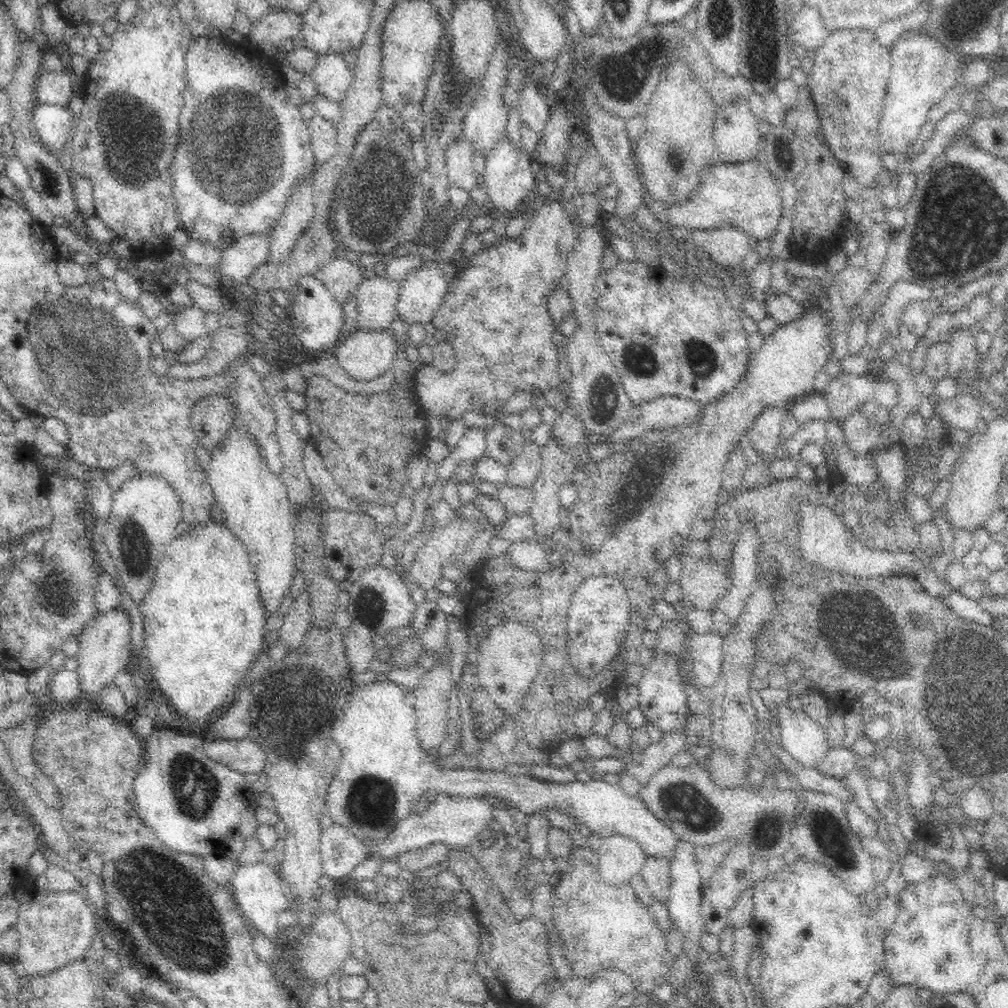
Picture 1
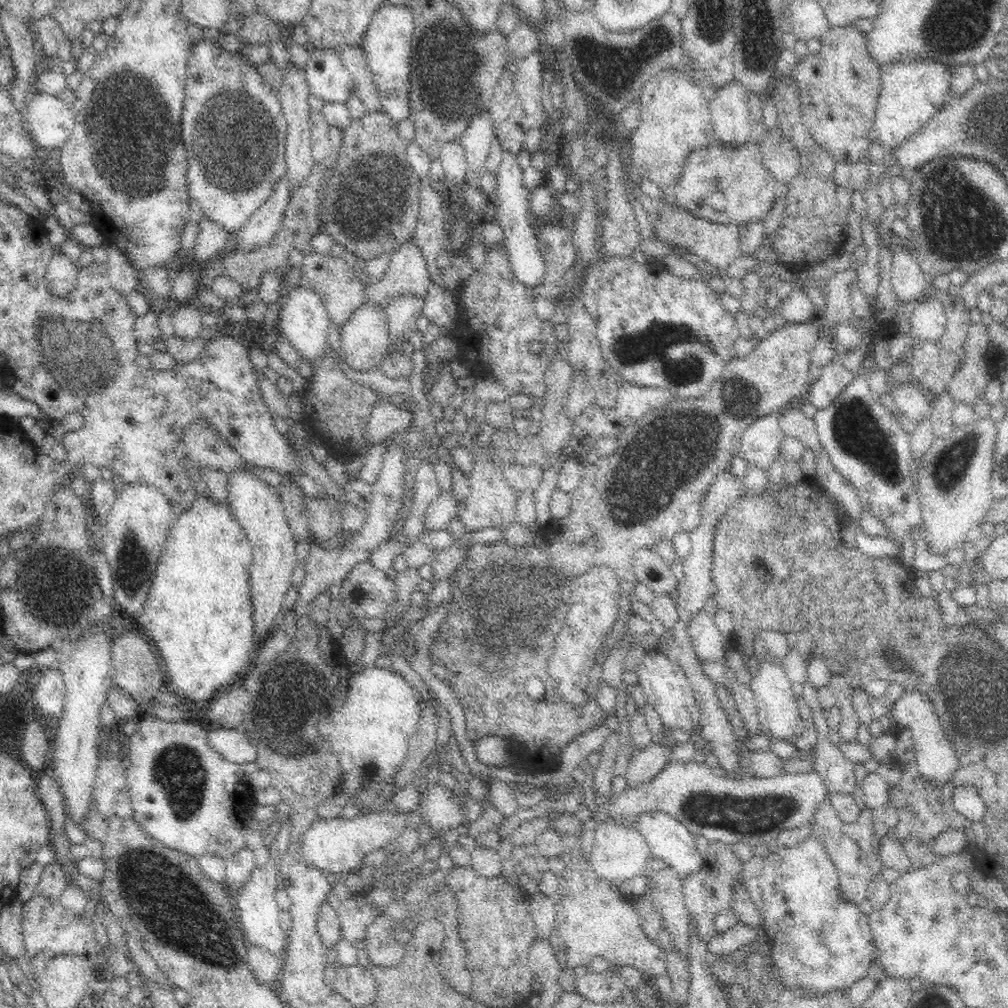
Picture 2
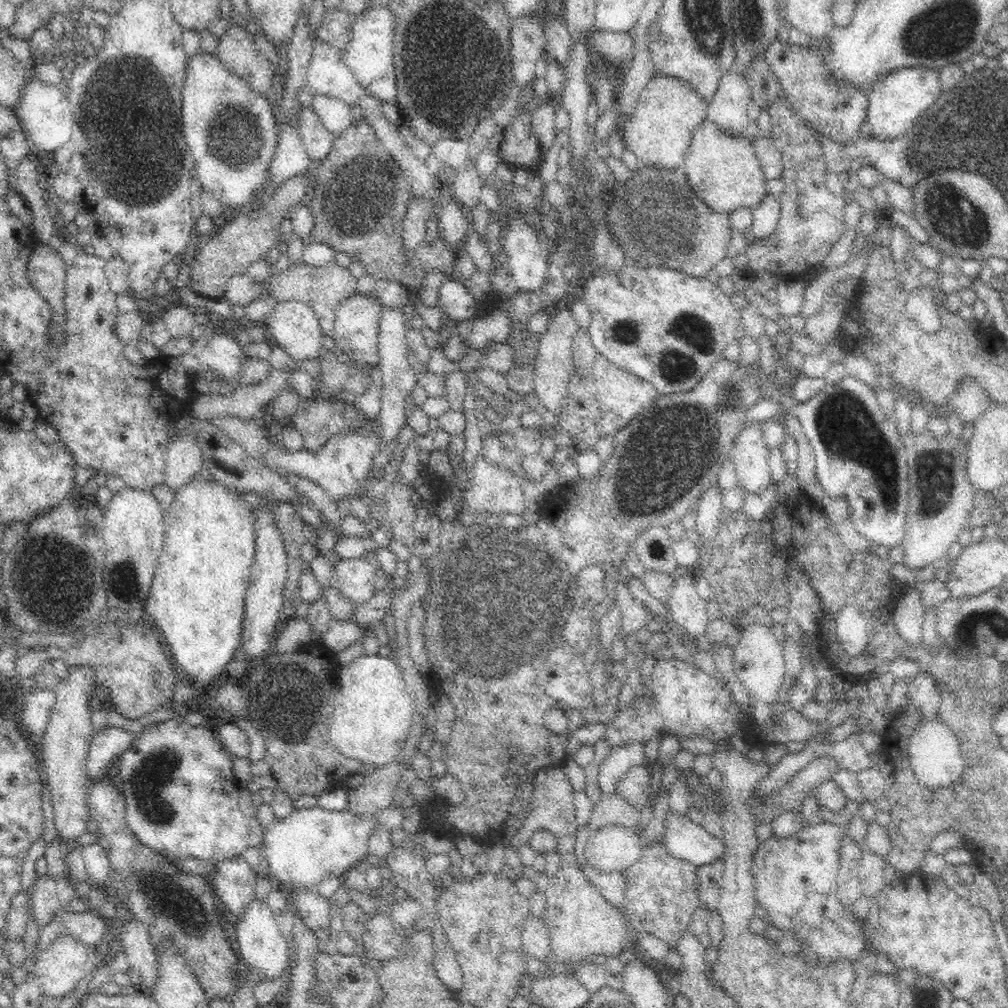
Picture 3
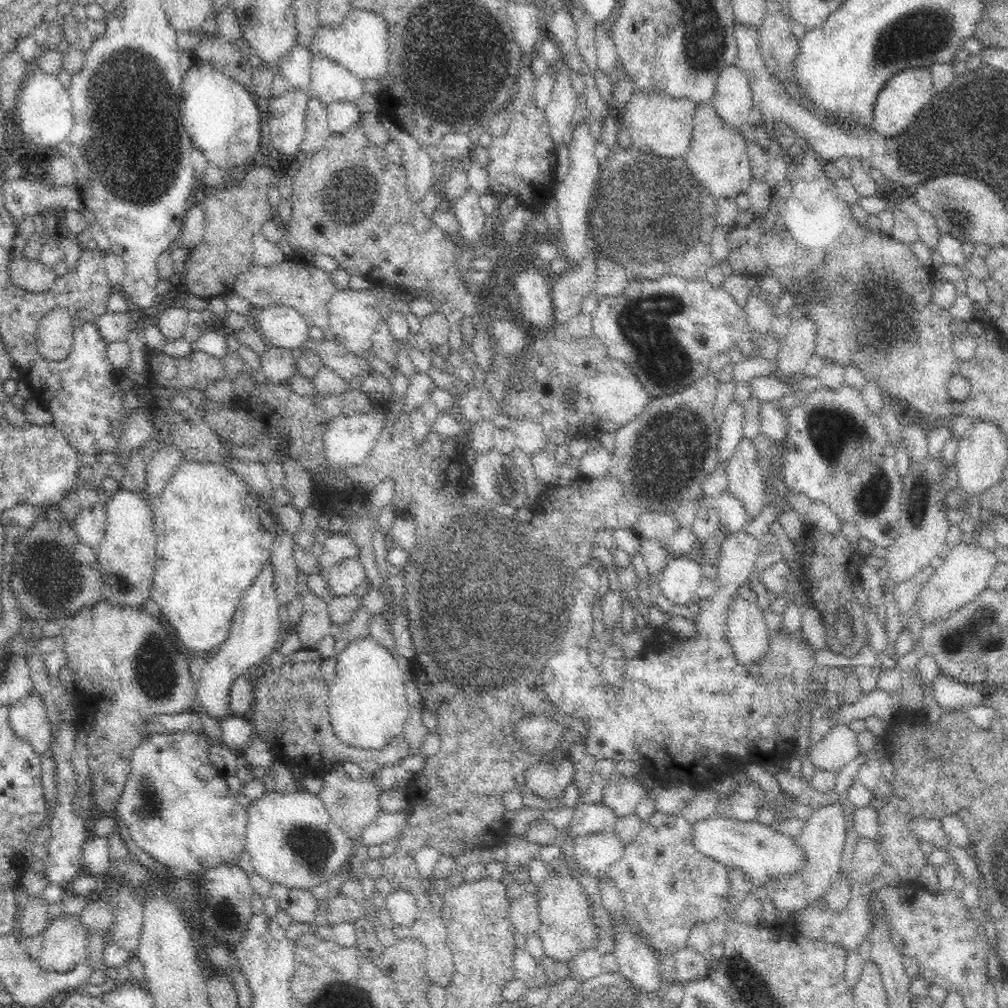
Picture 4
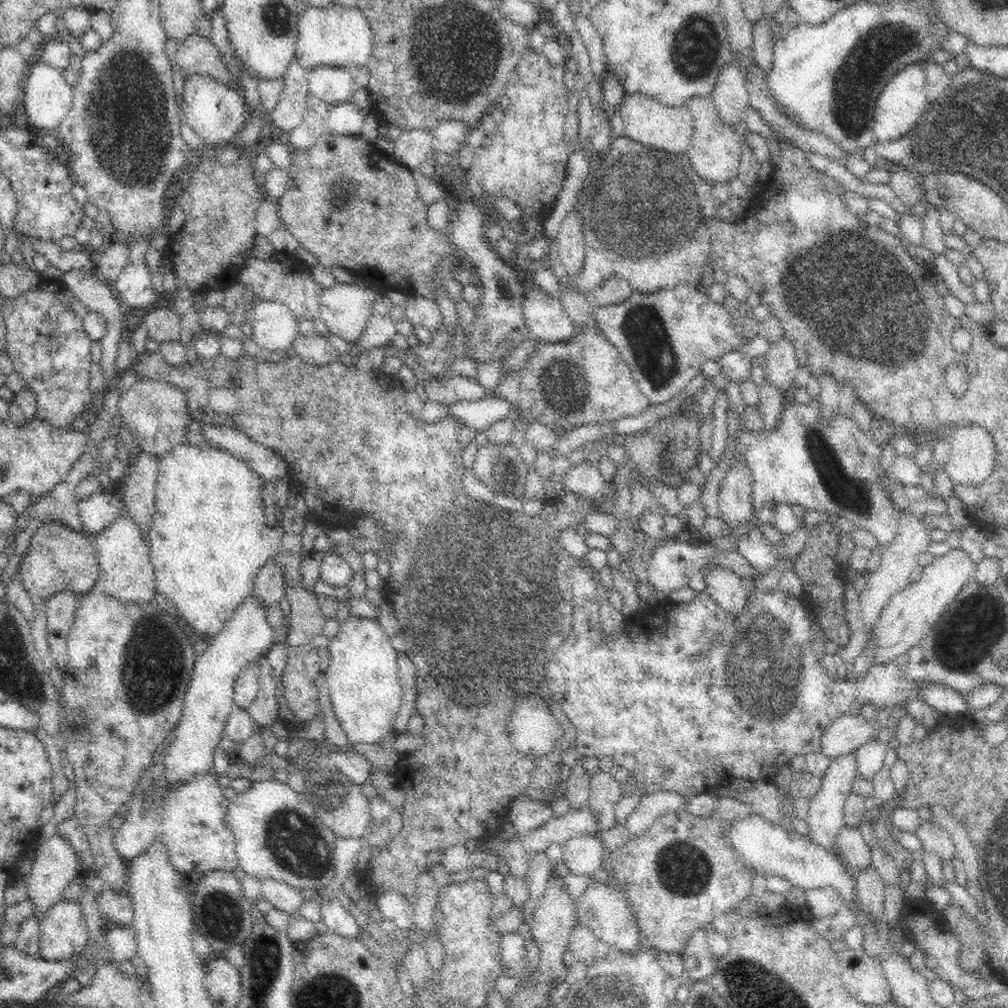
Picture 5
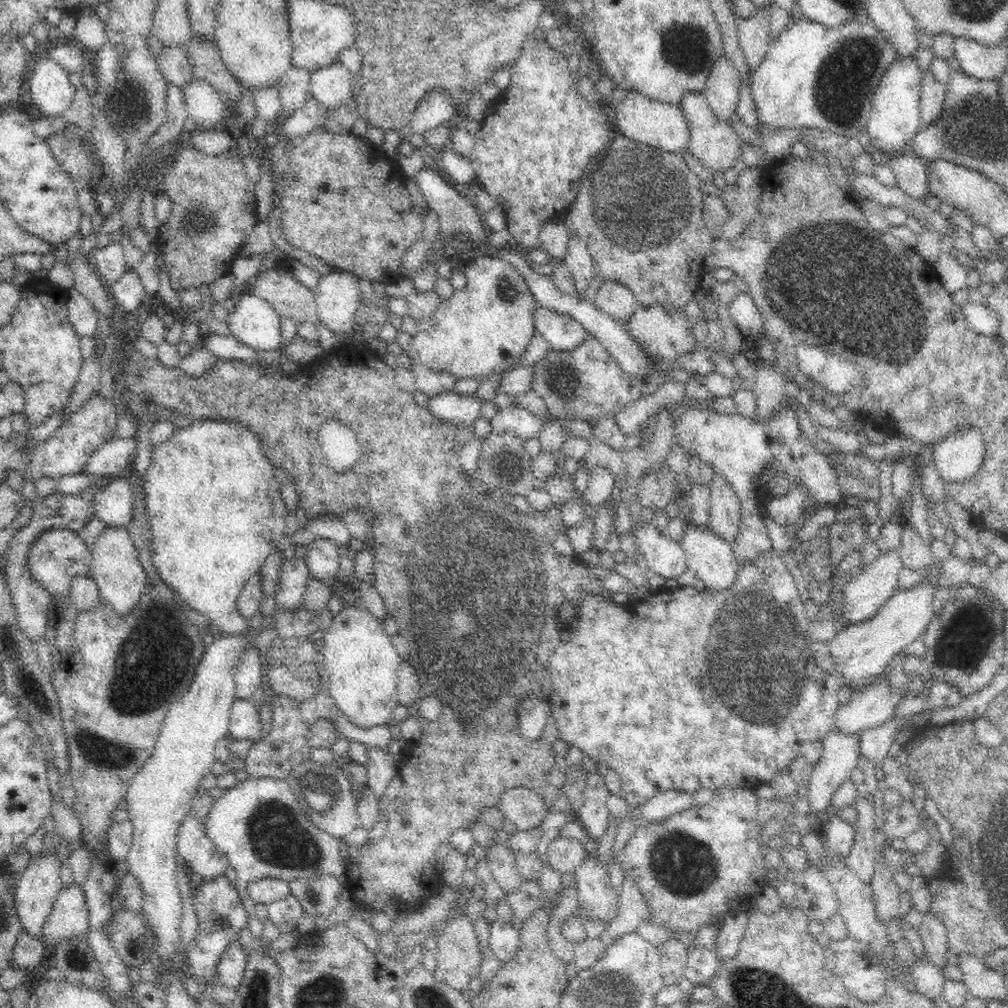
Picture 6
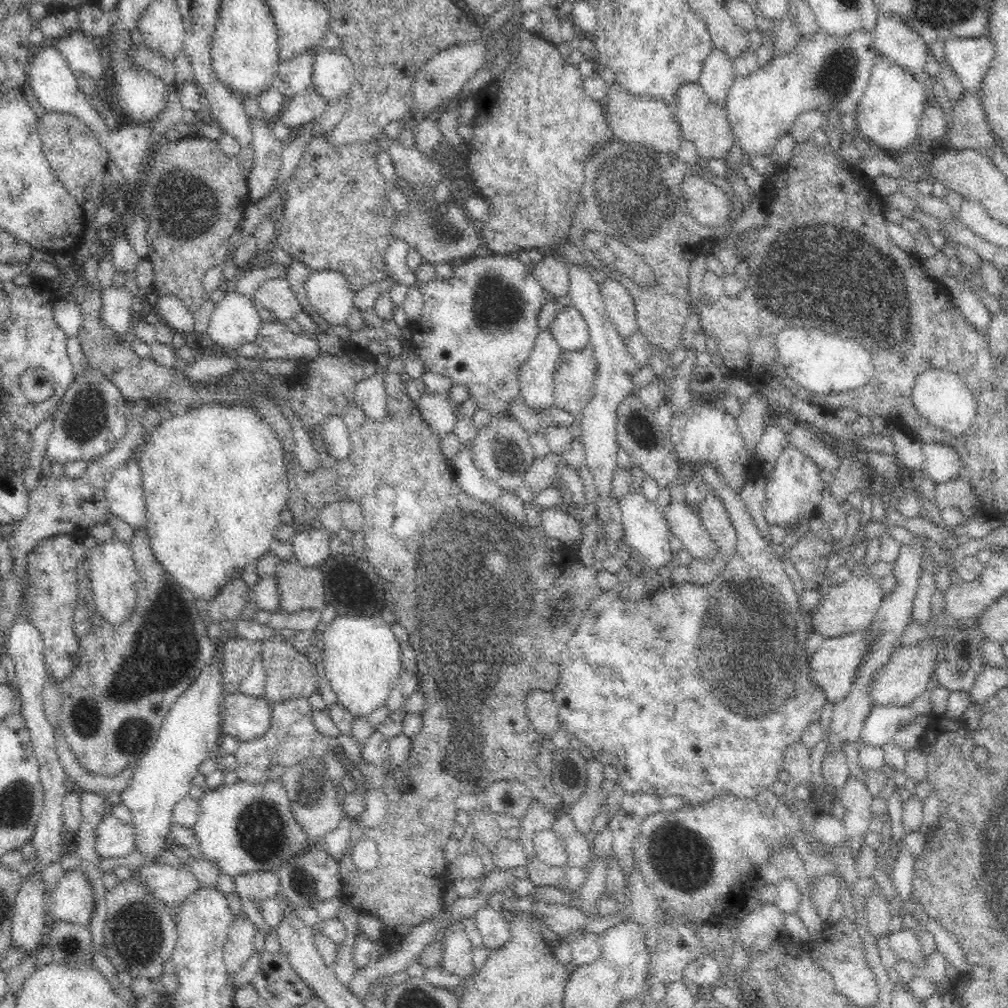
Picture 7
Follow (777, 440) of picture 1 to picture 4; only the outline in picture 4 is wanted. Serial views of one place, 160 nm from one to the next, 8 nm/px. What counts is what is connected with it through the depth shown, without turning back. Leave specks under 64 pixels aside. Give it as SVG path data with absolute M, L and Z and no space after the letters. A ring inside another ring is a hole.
M743 436L738 448L734 450L727 463L730 493L743 504L745 512L747 512L747 518L757 516L765 505L766 469L760 463L758 452L754 448L754 442Z

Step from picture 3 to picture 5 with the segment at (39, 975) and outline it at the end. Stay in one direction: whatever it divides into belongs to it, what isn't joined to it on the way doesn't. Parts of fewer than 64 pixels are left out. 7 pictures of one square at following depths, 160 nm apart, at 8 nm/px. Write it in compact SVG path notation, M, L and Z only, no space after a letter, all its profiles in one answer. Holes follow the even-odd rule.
M77 900L59 901L39 919L39 958L60 963L86 949L90 940L80 906Z

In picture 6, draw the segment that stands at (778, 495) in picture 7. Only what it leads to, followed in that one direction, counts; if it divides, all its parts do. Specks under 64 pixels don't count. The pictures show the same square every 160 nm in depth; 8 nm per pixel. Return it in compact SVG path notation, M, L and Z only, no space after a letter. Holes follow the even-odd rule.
M791 486L786 496L776 496L770 500L770 504L766 507L766 516L769 516L776 524L786 527L798 520L804 506L810 507L810 499L806 491L803 488Z

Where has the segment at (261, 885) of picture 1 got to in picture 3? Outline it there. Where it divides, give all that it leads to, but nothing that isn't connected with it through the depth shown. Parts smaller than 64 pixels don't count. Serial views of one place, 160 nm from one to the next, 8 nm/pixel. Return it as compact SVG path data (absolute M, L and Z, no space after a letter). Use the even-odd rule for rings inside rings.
M256 894L238 918L236 944L238 944L238 952L240 952L239 958L244 965L256 968L258 973L262 973L263 978L283 978L284 970L290 966L291 948L288 948L289 942L282 938L278 927L276 915L274 920L274 912Z

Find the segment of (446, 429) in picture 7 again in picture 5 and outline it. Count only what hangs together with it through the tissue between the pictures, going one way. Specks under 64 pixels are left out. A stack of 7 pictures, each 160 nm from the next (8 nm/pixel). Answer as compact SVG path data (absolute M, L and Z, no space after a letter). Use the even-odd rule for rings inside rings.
M502 398L458 402L448 407L451 418L475 431L485 431L491 424L507 420L511 411L509 403Z

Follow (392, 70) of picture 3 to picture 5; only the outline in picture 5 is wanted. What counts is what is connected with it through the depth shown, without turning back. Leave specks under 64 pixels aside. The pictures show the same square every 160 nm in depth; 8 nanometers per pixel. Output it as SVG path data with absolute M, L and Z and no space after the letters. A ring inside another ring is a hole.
M336 5L336 8L308 8L299 15L295 61L308 70L317 66L346 67L359 70L368 66L375 51L370 23L359 9Z

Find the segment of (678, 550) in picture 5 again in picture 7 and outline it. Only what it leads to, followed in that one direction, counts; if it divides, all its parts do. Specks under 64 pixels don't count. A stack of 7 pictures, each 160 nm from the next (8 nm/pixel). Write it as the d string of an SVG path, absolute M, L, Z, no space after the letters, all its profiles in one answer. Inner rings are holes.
M638 492L624 495L624 498L620 499L619 509L624 527L624 543L629 548L637 550L642 555L644 564L648 564L654 571L668 566L677 553L673 552L672 547L670 547L671 530L667 520L660 515L657 505L650 503L641 492Z

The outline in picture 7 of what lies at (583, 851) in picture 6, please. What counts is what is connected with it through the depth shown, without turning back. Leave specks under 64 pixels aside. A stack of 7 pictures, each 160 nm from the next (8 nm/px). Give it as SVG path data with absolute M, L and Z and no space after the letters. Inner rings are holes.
M544 830L534 836L535 856L551 867L565 869L568 866L566 843L554 830Z

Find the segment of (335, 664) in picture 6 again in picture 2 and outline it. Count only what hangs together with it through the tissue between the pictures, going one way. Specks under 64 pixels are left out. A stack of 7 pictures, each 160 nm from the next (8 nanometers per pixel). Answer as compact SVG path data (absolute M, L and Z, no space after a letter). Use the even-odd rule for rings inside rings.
M374 666L359 673L351 673L348 681L347 695L343 705L319 726L319 733L331 744L340 763L340 782L338 792L347 797L347 805L356 807L359 815L380 814L394 810L396 790L408 784L397 784L397 774L408 756L409 738L416 732L419 723L419 695L406 680L391 669L380 669Z

